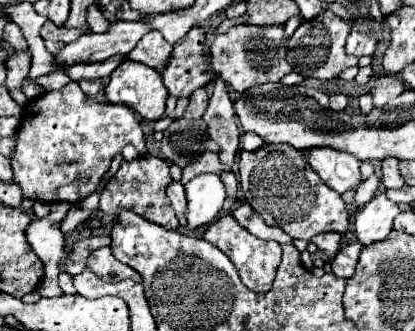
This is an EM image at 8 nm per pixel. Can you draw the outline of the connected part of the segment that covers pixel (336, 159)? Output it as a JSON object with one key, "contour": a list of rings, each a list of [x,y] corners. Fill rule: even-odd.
{"contour":[[[310,149],[308,163],[340,195],[360,185],[360,161],[336,149]]]}

